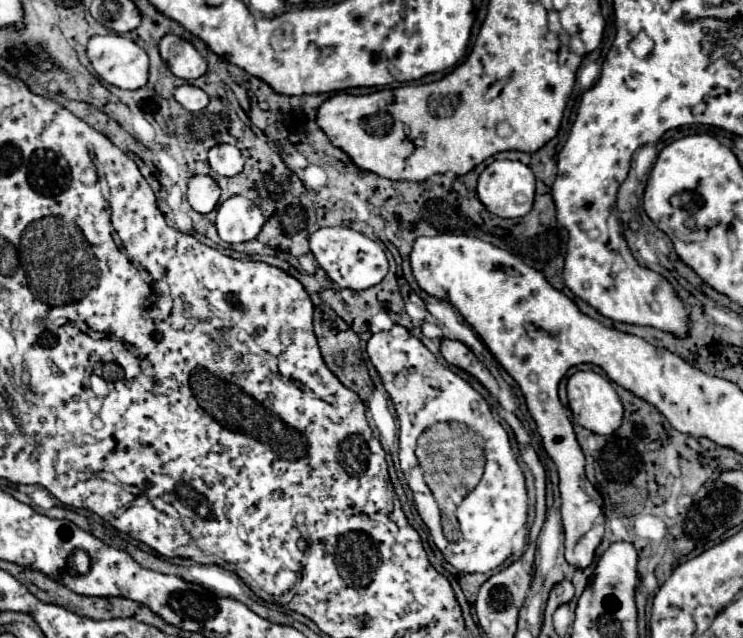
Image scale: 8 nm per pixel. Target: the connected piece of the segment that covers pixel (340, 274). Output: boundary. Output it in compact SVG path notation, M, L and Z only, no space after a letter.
M334 226L334 228L320 228L310 234L310 252L314 254L316 262L320 268L328 274L332 282L336 282L340 288L350 288L350 290L366 290L370 286L376 286L382 282L382 278L388 272L388 260L384 250L370 240L368 236L344 228L344 226Z

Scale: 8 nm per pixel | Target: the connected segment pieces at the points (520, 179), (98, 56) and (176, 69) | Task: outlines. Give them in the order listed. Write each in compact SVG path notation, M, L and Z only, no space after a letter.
M494 160L492 164L488 164L480 178L478 178L478 198L480 202L496 216L500 218L518 218L518 216L526 216L532 210L532 202L534 202L534 174L532 170L522 164L522 162L512 162L512 160Z
M120 34L92 36L88 58L96 74L124 90L138 90L148 82L148 54Z
M166 34L160 40L160 56L178 78L196 80L206 74L206 62L198 50L174 34Z

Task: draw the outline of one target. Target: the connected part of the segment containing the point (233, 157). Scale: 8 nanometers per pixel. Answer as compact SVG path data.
M218 144L210 148L208 162L212 170L218 172L220 176L236 176L242 172L242 166L244 166L240 150L232 144Z

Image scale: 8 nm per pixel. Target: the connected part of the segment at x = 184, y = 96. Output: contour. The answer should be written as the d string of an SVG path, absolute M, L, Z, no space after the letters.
M184 84L184 86L178 86L174 90L174 96L176 100L190 112L198 112L202 108L208 106L210 98L208 94L202 90L202 88L196 88L196 86L190 86L190 84Z

